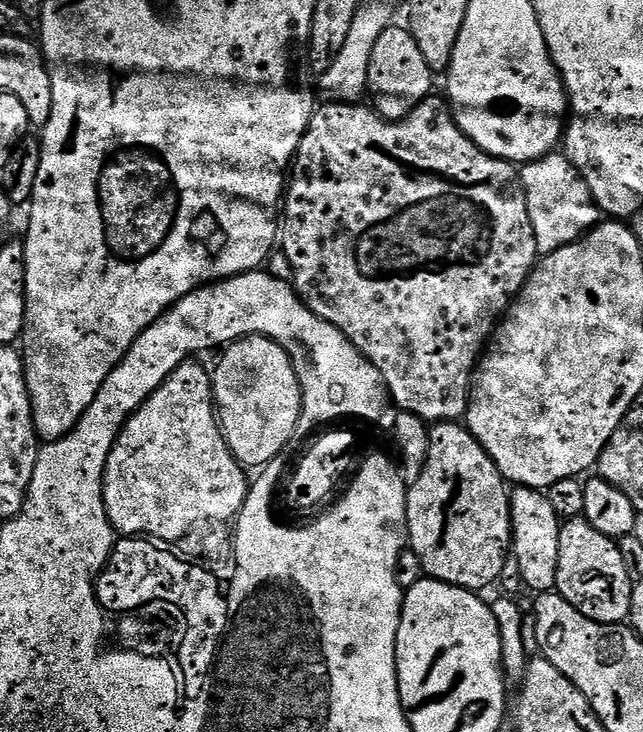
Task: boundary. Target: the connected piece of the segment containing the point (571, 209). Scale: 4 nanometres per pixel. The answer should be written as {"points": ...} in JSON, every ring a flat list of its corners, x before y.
{"points":[[548,153,541,159,532,160,521,167,520,173,526,194,527,213,530,214,531,225,534,228,536,251,539,255,545,256,554,250,561,249,562,246,572,244,599,223,600,211,593,202,589,187,586,186,577,168,569,162,563,153]]}

